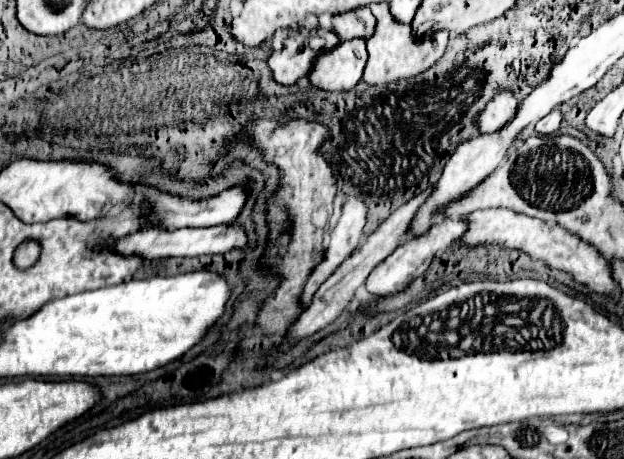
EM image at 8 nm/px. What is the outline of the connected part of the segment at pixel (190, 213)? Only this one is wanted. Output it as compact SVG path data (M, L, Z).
M243 182L243 184L237 184L237 186L231 186L223 192L219 192L217 196L209 196L205 200L193 200L189 196L179 196L179 194L171 194L171 192L165 192L165 190L159 190L159 188L145 188L149 198L153 198L153 212L151 214L157 214L159 220L163 218L165 222L165 228L167 230L173 230L173 228L185 228L185 226L215 226L215 224L231 224L237 220L237 216L241 214L241 210L245 208L253 188L251 188L251 182Z

